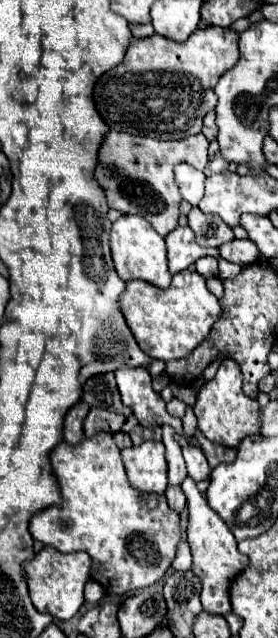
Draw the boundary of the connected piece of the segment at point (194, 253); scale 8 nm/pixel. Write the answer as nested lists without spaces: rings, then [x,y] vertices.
[[[177,227],[165,237],[165,243],[167,243],[169,271],[173,275],[193,265],[199,257],[205,257],[205,255],[220,257],[218,248],[203,248],[195,243],[195,235],[191,227]]]

